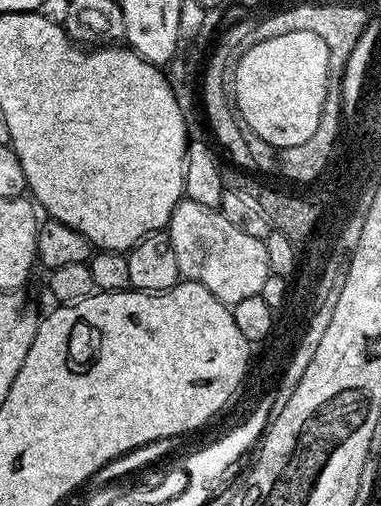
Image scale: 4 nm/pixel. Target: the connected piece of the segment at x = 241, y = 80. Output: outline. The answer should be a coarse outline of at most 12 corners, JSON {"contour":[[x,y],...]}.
{"contour":[[317,34],[259,41],[235,70],[242,123],[278,150],[321,122]]}

